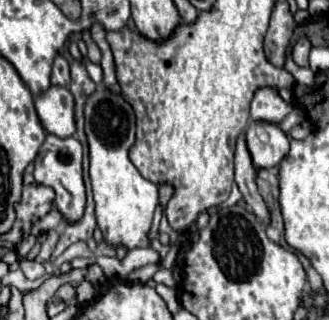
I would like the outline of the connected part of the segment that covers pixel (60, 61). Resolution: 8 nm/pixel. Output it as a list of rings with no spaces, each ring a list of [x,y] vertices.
[[[57,55],[53,61],[53,71],[51,71],[51,83],[53,85],[67,85],[67,81],[71,81],[69,75],[69,63],[65,57]]]

